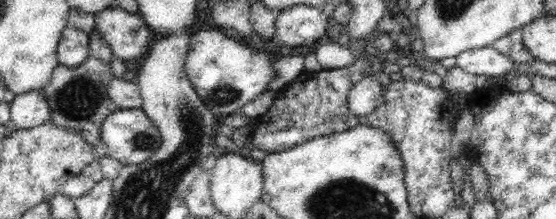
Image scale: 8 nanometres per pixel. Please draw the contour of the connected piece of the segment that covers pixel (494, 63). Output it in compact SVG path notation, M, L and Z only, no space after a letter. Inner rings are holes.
M488 46L461 53L456 57L456 67L485 79L496 79L509 73L516 67L516 63L496 51L492 46Z

